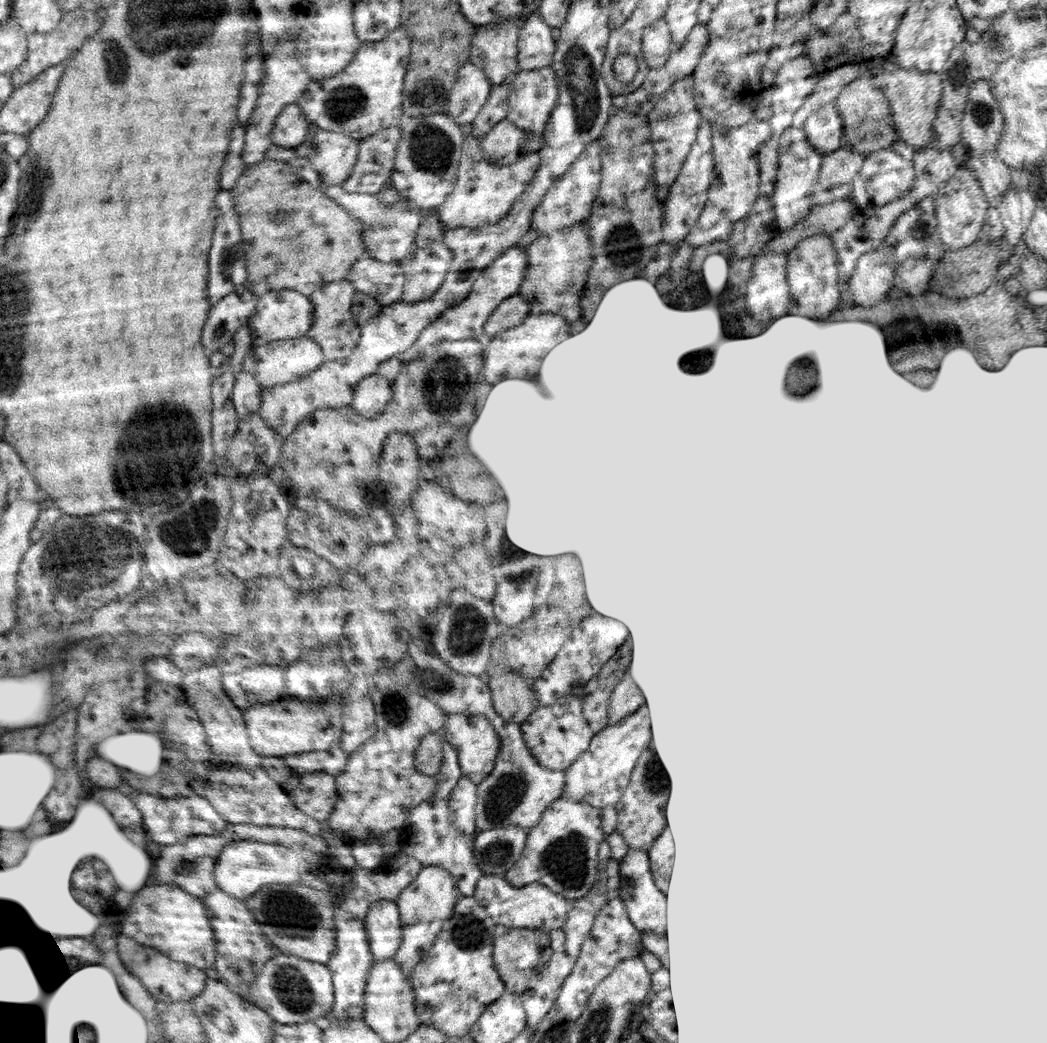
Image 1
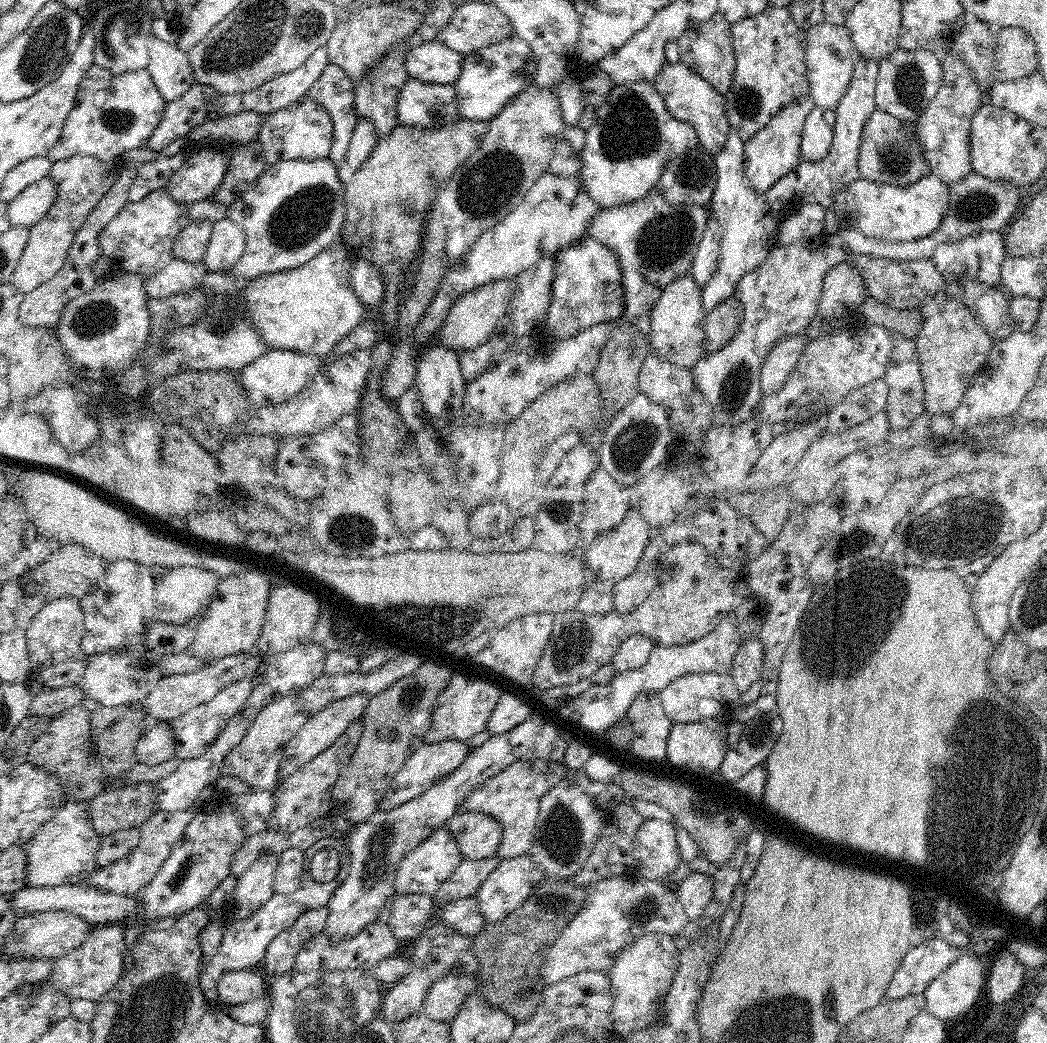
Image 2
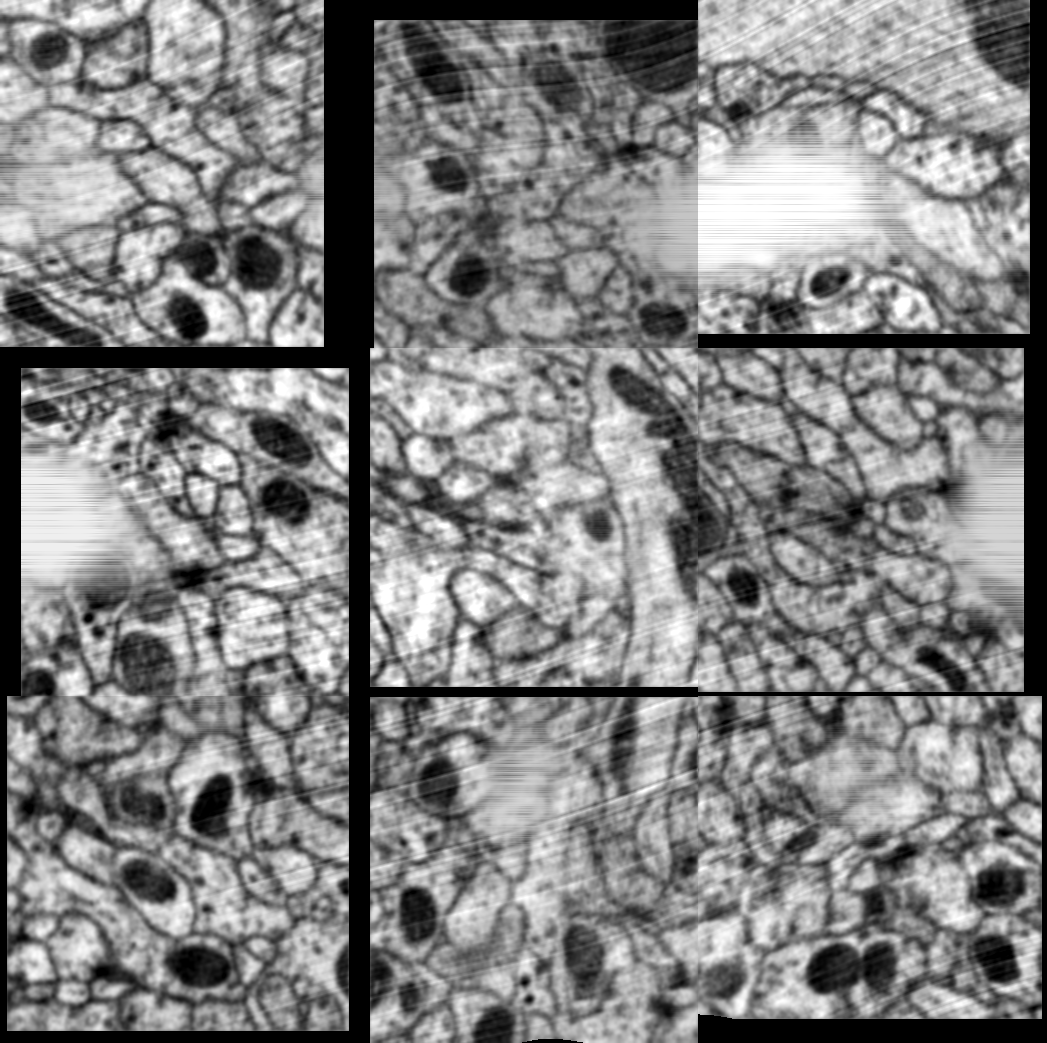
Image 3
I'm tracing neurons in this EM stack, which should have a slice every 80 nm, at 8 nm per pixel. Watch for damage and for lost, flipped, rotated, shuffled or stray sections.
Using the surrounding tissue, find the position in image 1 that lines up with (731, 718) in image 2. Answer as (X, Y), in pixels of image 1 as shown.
(249, 348)

